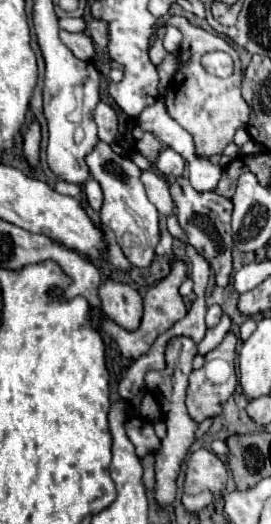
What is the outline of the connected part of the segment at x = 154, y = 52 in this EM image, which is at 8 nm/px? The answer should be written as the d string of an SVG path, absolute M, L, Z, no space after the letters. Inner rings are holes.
M159 29L157 39L155 39L155 43L151 45L151 49L149 49L149 57L151 57L153 65L159 65L159 63L163 61L163 57L165 57L165 49L163 49L163 45L161 45L161 33L163 33L163 29Z

